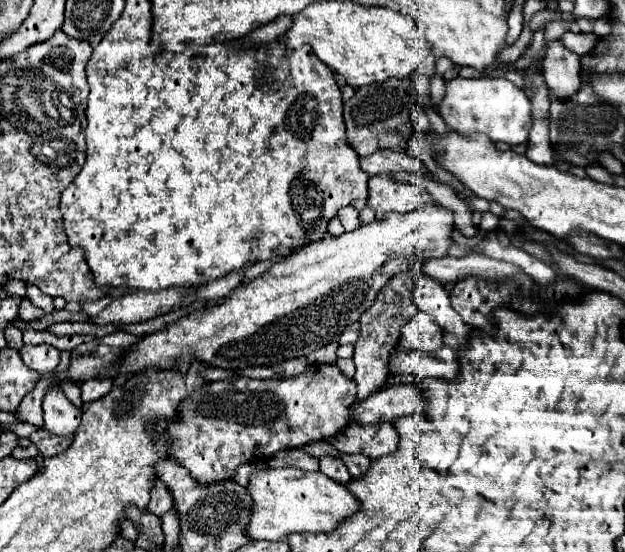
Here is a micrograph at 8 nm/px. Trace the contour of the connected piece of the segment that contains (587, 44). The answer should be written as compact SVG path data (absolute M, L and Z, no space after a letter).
M569 31L561 37L561 41L563 45L567 45L567 49L575 51L577 55L583 55L583 53L589 53L597 45L599 37L595 33L571 33Z

